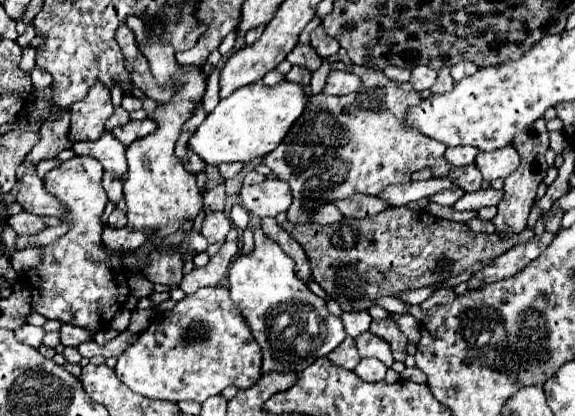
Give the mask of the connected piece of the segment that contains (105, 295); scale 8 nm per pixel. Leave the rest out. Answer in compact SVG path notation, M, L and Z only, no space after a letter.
M73 156L45 176L43 182L47 192L57 196L67 208L67 214L61 220L71 222L73 226L65 236L45 246L41 264L27 274L33 296L31 306L35 312L49 320L61 320L93 332L103 330L107 322L111 322L129 292L125 274L121 274L119 258L101 242L101 230L105 226L101 214L107 204L101 176L101 164L89 156Z

